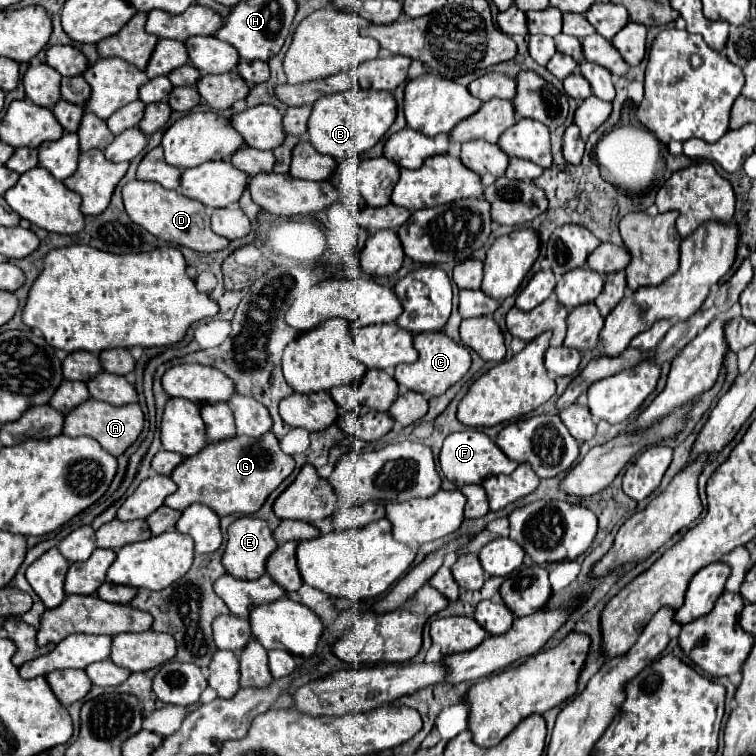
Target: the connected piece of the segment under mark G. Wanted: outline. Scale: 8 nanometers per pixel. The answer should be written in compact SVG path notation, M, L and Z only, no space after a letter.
M266 433L264 437L244 437L236 435L228 441L210 443L200 453L186 457L174 471L172 481L178 485L178 491L166 497L166 505L170 509L184 511L192 503L204 503L212 507L220 517L242 513L256 513L268 495L294 471L294 459L280 449L274 433Z

